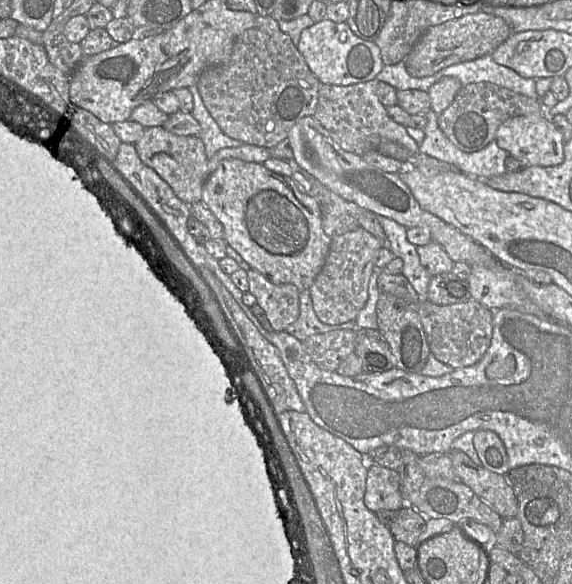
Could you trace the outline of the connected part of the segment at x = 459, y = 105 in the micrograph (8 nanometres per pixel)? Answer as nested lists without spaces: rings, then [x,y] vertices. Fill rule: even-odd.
[[[471,83],[463,86],[452,103],[438,115],[438,126],[459,149],[465,152],[475,152],[495,140],[498,127],[509,118],[543,115],[545,110],[540,100],[530,98],[494,83]]]

